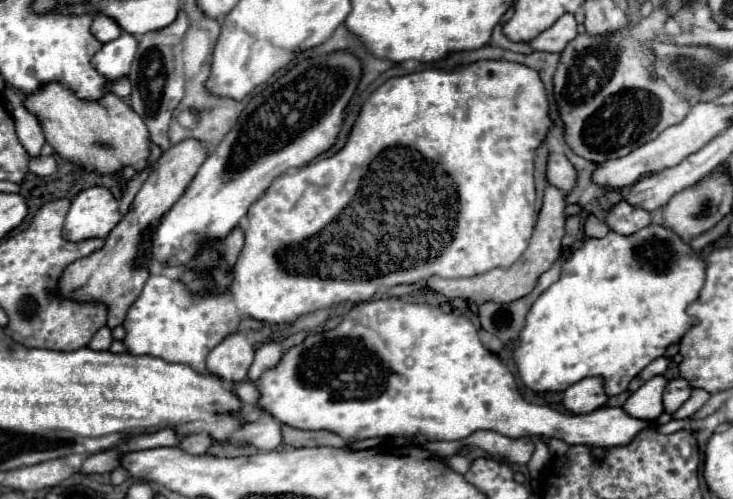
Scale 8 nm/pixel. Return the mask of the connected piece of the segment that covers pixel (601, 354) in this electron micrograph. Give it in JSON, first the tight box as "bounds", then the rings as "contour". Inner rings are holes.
{"bounds":[514,225,704,395],"contour":[[[648,225],[644,229],[638,229],[636,233],[632,235],[618,235],[614,231],[608,231],[606,237],[602,239],[586,239],[584,247],[582,249],[576,249],[572,253],[572,257],[562,265],[562,275],[556,283],[552,283],[532,305],[528,317],[526,317],[526,327],[522,329],[520,333],[520,345],[518,349],[514,351],[514,361],[518,365],[518,373],[520,373],[520,379],[522,383],[532,389],[532,391],[566,391],[572,383],[578,383],[580,379],[586,379],[586,377],[604,377],[604,387],[606,387],[606,393],[608,395],[618,395],[622,391],[628,389],[630,381],[654,359],[662,357],[666,353],[666,349],[670,345],[676,345],[684,333],[696,325],[696,319],[690,317],[686,313],[686,307],[690,303],[694,303],[702,291],[702,285],[704,285],[704,259],[700,257],[700,251],[694,251],[690,247],[690,243],[686,243],[684,239],[680,239],[680,235],[676,235],[674,231],[668,231],[668,227],[664,225]]]}

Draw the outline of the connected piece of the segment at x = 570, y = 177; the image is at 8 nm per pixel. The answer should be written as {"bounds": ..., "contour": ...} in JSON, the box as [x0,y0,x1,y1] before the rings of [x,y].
{"bounds":[548,153,578,193],"contour":[[[550,153],[548,157],[548,181],[550,185],[562,189],[564,193],[570,193],[576,187],[578,171],[576,167],[566,159],[564,153]]]}

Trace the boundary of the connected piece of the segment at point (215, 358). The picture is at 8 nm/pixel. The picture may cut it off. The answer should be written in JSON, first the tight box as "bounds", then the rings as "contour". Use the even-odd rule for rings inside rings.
{"bounds":[206,333,254,383],"contour":[[[234,333],[210,351],[206,367],[212,375],[224,379],[226,383],[240,383],[246,379],[252,361],[254,347],[246,339],[246,335]]]}

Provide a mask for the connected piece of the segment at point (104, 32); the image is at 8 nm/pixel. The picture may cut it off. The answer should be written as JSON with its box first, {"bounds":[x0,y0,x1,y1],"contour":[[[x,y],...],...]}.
{"bounds":[92,15,122,43],"contour":[[[96,15],[94,23],[92,23],[92,33],[98,41],[108,43],[108,41],[116,39],[122,33],[122,27],[108,15]]]}

